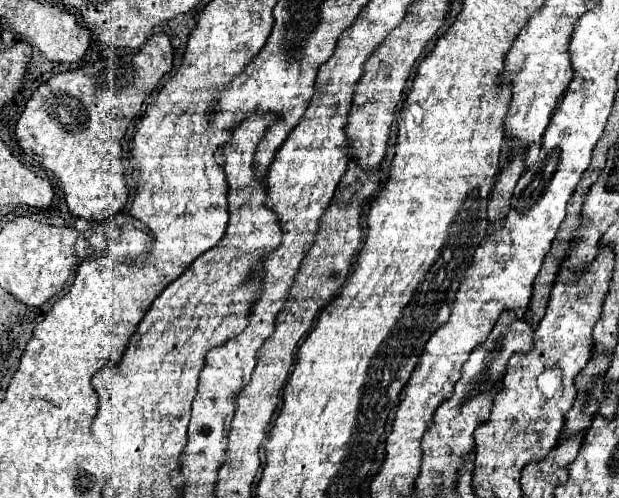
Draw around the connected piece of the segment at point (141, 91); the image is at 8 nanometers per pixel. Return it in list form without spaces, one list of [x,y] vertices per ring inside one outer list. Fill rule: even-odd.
[[[154,34],[144,46],[140,46],[140,50],[128,52],[120,60],[100,60],[88,68],[60,72],[32,92],[22,116],[18,118],[16,140],[28,156],[52,170],[62,182],[66,204],[72,216],[106,220],[126,206],[128,186],[122,166],[122,138],[130,120],[142,112],[162,76],[172,70],[172,54],[170,38],[166,34]]]

